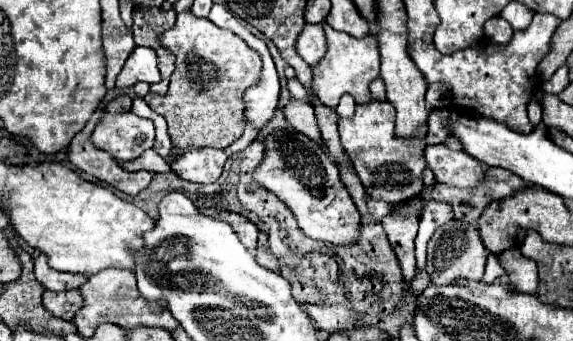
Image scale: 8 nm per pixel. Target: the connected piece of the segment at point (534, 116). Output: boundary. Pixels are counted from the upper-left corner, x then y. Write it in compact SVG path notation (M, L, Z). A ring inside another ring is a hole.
M534 99L528 105L528 117L530 122L534 125L534 128L536 128L542 120L542 108L538 102L539 101Z

